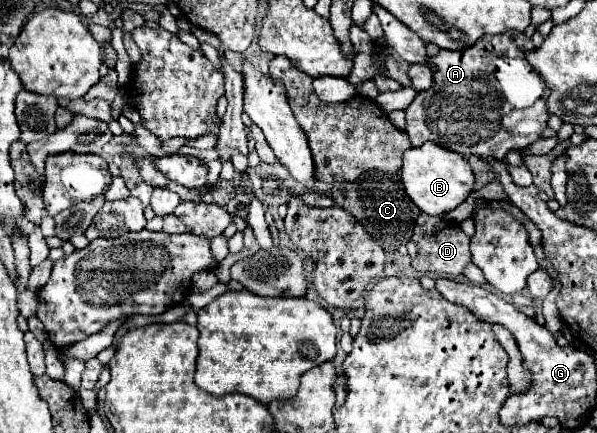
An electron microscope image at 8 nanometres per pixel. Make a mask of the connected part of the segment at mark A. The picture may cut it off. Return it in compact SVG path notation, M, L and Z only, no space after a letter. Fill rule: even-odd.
M505 32L499 36L485 34L477 40L475 46L461 52L441 50L437 56L429 58L433 66L433 86L429 90L417 92L415 100L405 110L405 132L409 134L411 144L421 146L431 140L465 156L475 154L503 160L509 150L521 150L527 144L539 140L549 120L549 108L545 104L549 90L545 90L545 94L533 106L517 110L505 102L499 90L499 82L493 74L493 56L505 54L511 46L513 50L523 50L523 54L533 50L533 44L525 34ZM487 146L495 148L495 152L485 152Z

